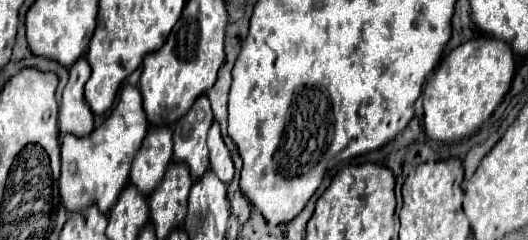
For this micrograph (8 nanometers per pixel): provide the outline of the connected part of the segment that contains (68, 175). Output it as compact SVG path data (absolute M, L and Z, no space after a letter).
M125 84L119 94L119 102L111 110L109 118L95 128L89 136L63 136L61 138L61 206L67 212L85 212L91 204L97 204L101 212L109 212L119 192L129 182L131 162L141 148L149 122L141 106L141 96L135 86Z

